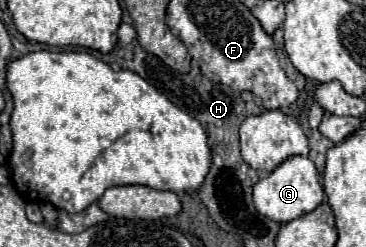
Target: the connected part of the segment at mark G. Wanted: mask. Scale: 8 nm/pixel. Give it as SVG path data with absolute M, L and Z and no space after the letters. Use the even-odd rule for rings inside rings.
M291 156L281 162L269 176L261 178L253 186L253 202L259 214L285 224L303 214L313 212L323 202L323 186L319 182L319 172L307 156Z

